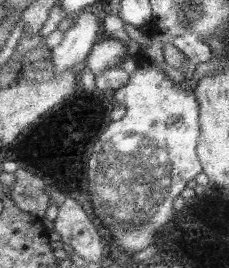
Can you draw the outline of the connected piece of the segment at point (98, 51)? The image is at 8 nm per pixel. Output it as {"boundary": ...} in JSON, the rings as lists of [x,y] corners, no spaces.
{"boundary":[[[111,37],[95,44],[83,65],[88,66],[96,75],[105,69],[119,66],[129,54],[128,48],[123,42]]]}

